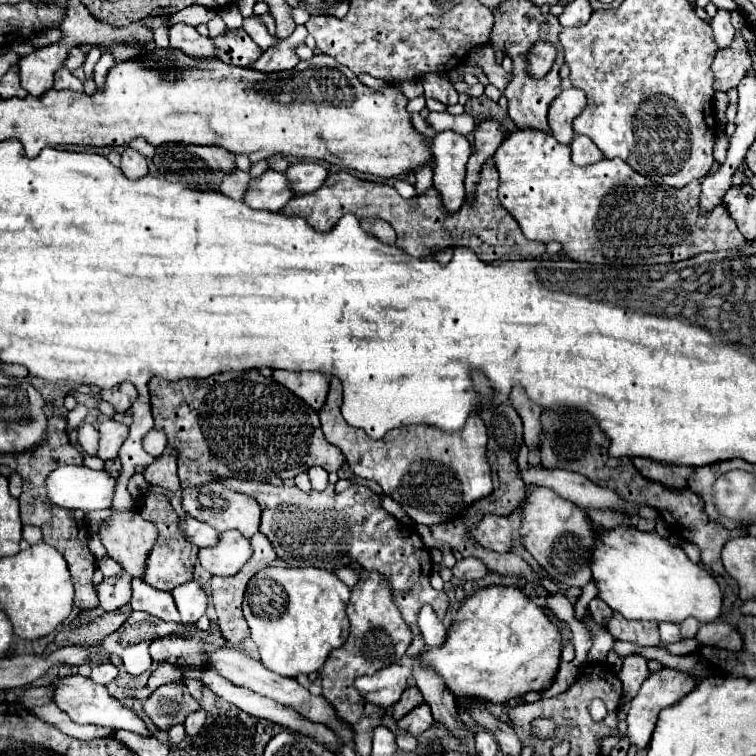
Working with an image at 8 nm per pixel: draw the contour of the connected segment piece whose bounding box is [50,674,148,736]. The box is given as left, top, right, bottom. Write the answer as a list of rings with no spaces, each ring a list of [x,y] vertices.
[[[72,674],[72,676],[64,676],[64,678],[56,676],[50,684],[54,686],[54,702],[76,724],[98,724],[98,726],[110,726],[114,730],[130,730],[130,732],[148,736],[148,730],[146,730],[144,722],[130,708],[126,708],[120,700],[112,698],[108,694],[106,686],[96,684],[90,678],[84,678],[80,674]]]

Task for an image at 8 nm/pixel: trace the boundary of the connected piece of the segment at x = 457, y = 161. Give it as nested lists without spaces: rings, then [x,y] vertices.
[[[438,132],[432,140],[434,154],[434,188],[442,194],[442,204],[452,214],[460,210],[466,192],[464,192],[464,174],[466,162],[472,154],[468,140],[456,132]]]

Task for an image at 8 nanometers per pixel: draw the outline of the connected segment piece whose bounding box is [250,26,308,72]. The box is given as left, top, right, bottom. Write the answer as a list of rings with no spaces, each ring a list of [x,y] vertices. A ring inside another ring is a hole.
[[[296,26],[290,38],[280,40],[274,48],[266,50],[256,62],[250,64],[250,68],[260,70],[260,72],[280,72],[280,70],[292,70],[300,58],[294,54],[294,46],[302,44],[308,36],[306,26]]]

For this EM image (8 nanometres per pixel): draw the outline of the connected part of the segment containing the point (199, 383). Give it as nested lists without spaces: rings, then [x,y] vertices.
[[[258,370],[222,372],[206,380],[168,382],[162,378],[152,378],[148,388],[156,428],[164,430],[168,444],[178,450],[178,476],[182,488],[208,484],[214,478],[242,478],[260,482],[270,478],[294,478],[300,472],[308,472],[312,466],[338,472],[346,462],[340,450],[326,442],[318,412],[276,380],[262,376]]]

